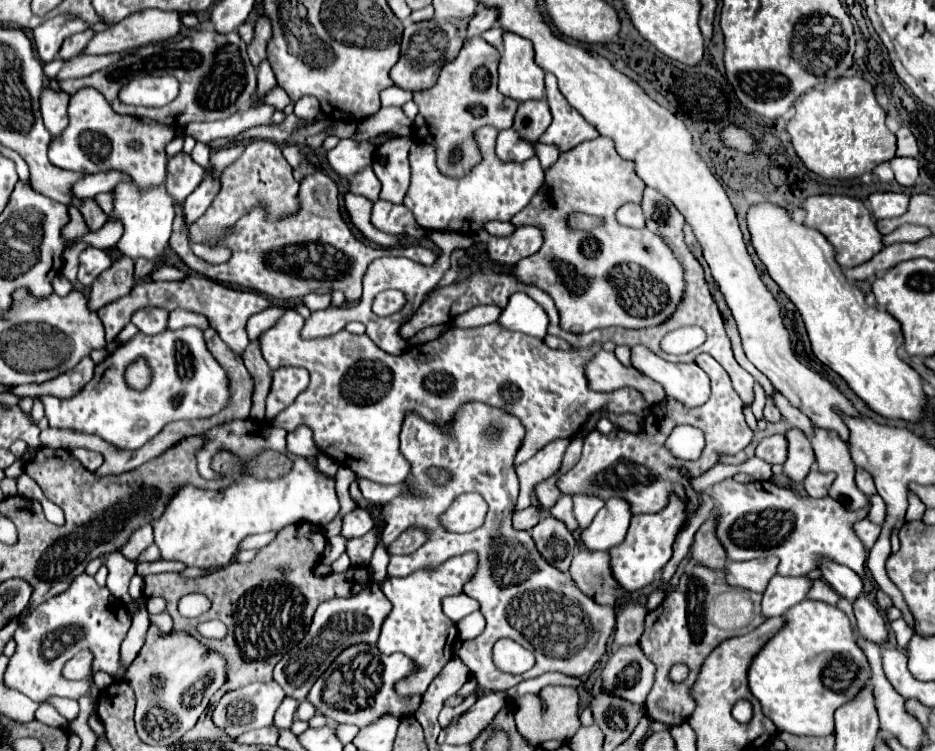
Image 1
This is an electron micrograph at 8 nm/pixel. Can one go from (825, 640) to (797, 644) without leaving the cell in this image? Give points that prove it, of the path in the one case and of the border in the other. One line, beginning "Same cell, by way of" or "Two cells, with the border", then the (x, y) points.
Same cell, by way of (809, 648)

